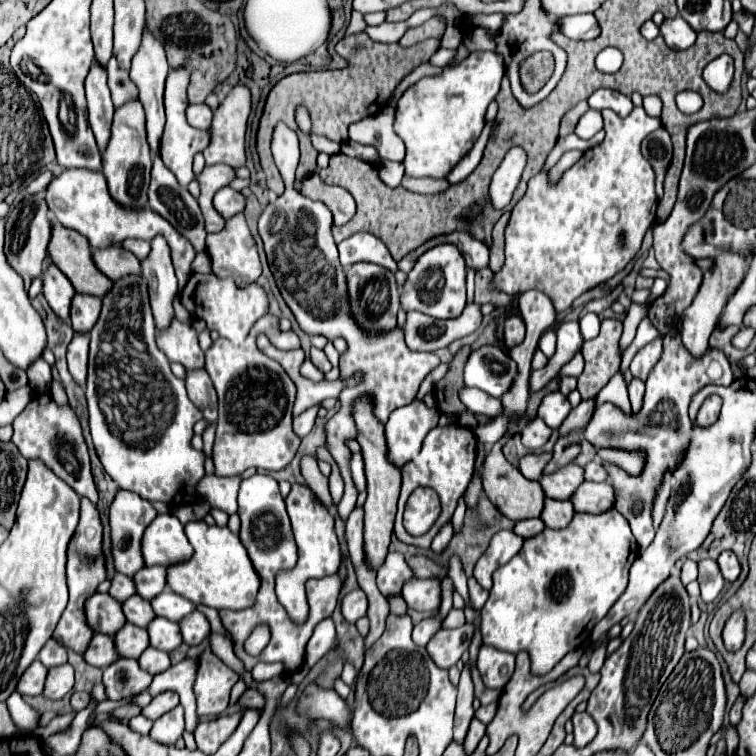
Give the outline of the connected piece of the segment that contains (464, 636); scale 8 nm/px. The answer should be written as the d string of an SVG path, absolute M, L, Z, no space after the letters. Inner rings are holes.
M464 624L454 630L438 630L438 634L434 634L434 638L426 644L426 650L436 666L448 670L460 660L464 650L468 650L472 634L474 624Z

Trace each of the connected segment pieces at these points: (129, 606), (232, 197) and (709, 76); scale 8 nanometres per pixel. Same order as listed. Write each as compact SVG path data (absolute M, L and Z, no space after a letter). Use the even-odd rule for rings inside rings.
M134 594L134 596L126 598L126 602L122 602L122 612L126 614L126 622L140 626L140 628L146 628L150 618L154 618L150 602L140 598L138 594Z
M226 186L214 194L214 208L222 218L228 220L244 210L244 196L238 190Z
M718 56L716 60L712 60L704 72L702 72L702 78L708 80L708 86L712 90L718 90L718 92L726 92L730 82L732 82L732 74L734 74L734 60L730 56Z

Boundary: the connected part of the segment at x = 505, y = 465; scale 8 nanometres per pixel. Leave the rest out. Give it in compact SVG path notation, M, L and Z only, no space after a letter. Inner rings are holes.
M578 352L571 361L565 364L558 375L551 380L551 382L544 387L542 390L534 394L528 402L525 415L522 419L514 426L508 428L505 435L492 446L492 452L486 456L486 464L484 464L484 472L482 472L482 480L484 480L484 494L488 496L488 500L498 508L500 514L504 514L506 518L518 522L518 520L526 520L526 518L538 518L538 514L542 512L542 506L544 506L544 492L542 492L542 486L538 482L532 482L532 480L526 480L518 470L516 466L512 466L502 452L502 448L506 442L516 433L519 433L528 423L529 419L533 419L537 416L537 409L543 399L543 397L551 392L558 390L559 378L562 375L568 375L570 373L583 372L584 369L584 358L581 352Z

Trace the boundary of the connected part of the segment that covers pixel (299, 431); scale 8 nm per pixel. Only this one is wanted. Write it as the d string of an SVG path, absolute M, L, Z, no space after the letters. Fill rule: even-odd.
M314 406L314 408L306 410L302 416L296 416L296 418L292 420L294 434L296 434L296 436L300 436L300 438L304 438L304 436L312 430L314 420L316 420L316 414L318 414L318 406Z

